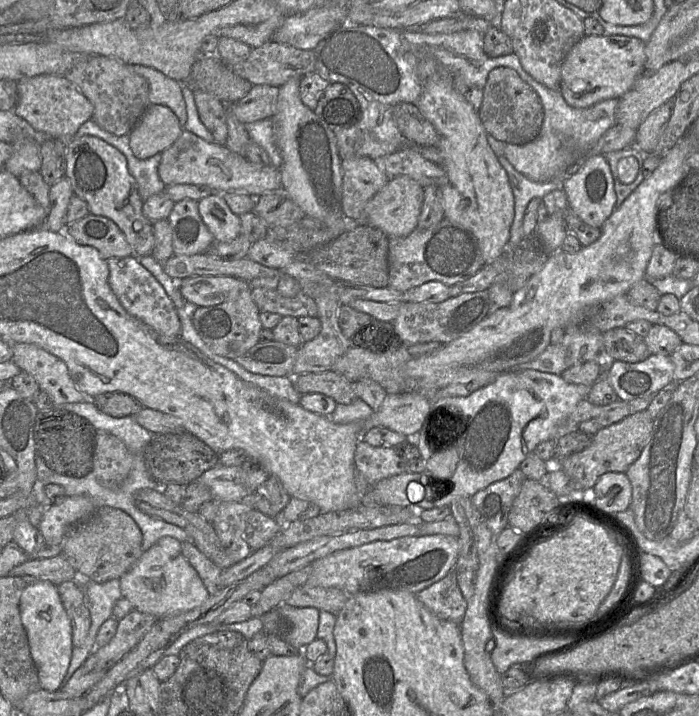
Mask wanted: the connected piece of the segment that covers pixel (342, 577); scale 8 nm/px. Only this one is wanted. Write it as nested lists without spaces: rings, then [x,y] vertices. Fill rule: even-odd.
[[[435,534],[374,541],[315,560],[304,585],[338,588],[348,595],[380,590],[403,590],[417,594],[452,571],[458,556],[459,540],[454,536]]]

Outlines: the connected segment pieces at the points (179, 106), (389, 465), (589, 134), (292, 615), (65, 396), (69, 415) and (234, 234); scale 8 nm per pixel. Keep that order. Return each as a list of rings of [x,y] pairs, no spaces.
[[[132,65],[132,69],[146,79],[149,85],[148,102],[169,108],[183,128],[187,121],[185,102],[182,96],[182,83],[179,83],[150,67]]]
[[[359,440],[354,464],[371,487],[377,482],[407,472],[408,463],[403,461],[394,448],[373,447],[364,440]]]
[[[522,65],[521,69],[524,72],[518,75],[533,88],[541,100],[544,109],[542,132],[562,134],[571,138],[579,148],[592,148],[607,130],[617,124],[616,113],[619,99],[603,100],[589,108],[574,108],[568,105],[560,90],[550,89],[539,83],[523,69]]]
[[[283,603],[278,607],[289,623],[284,640],[296,649],[304,649],[317,637],[319,610],[314,607],[294,607]]]
[[[13,344],[12,361],[27,372],[45,391],[55,405],[90,402],[91,398],[81,392],[71,378],[66,364],[55,355],[35,344]]]
[[[66,409],[38,411],[36,415],[34,438],[37,455],[41,456],[53,473],[81,478],[92,471],[96,430],[85,418]]]
[[[221,193],[199,200],[198,210],[215,242],[231,242],[240,235],[240,217],[231,211]]]

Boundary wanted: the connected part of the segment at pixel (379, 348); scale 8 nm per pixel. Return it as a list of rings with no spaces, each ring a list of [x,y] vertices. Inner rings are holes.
[[[375,319],[356,333],[350,341],[353,346],[375,353],[383,353],[402,345],[401,339],[395,332],[392,323]]]

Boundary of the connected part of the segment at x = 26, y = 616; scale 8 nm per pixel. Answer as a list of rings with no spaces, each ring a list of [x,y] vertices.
[[[50,581],[27,584],[20,597],[20,615],[27,633],[30,653],[38,670],[40,689],[50,692],[60,690],[70,665],[74,645],[71,622],[57,585]]]

